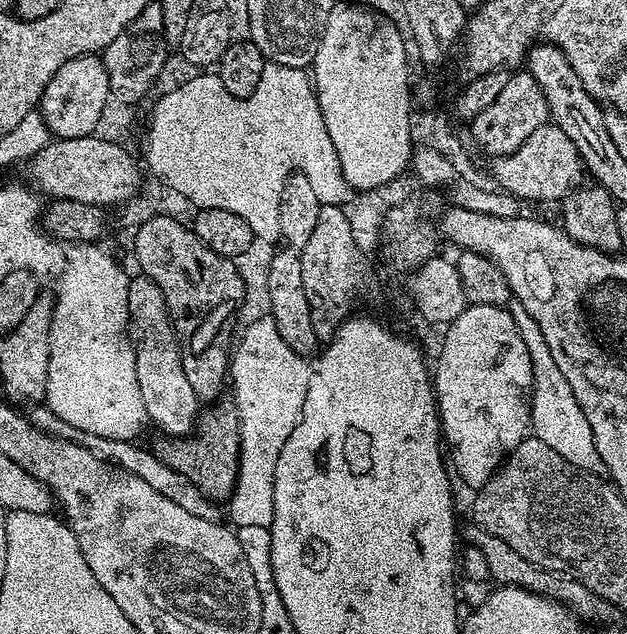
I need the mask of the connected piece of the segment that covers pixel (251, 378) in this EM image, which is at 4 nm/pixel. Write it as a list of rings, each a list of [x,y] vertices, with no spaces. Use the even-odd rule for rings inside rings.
[[[270,317],[256,321],[244,328],[239,335],[249,347],[245,359],[231,359],[228,378],[233,383],[232,406],[237,413],[237,423],[241,426],[241,452],[237,484],[227,500],[228,522],[234,528],[243,525],[268,527],[275,517],[275,465],[279,453],[291,429],[295,429],[297,418],[301,415],[301,379],[293,379],[293,371],[277,371],[277,367],[297,367],[297,355],[253,355],[253,343],[281,343],[275,321]],[[277,375],[289,375],[289,383],[277,383]]]

